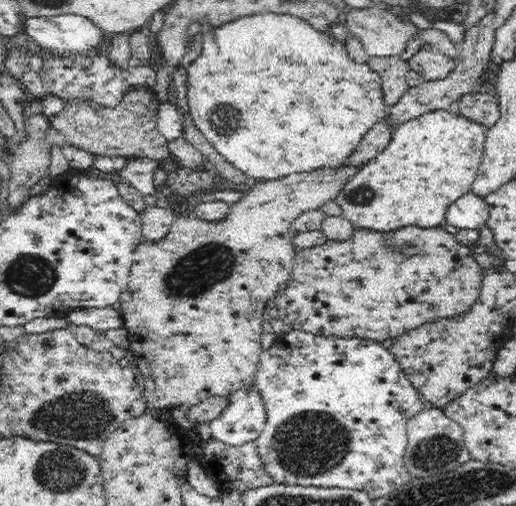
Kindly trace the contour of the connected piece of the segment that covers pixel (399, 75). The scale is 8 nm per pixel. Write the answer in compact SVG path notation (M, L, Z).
M394 54L388 57L369 57L366 63L383 79L385 102L389 108L407 90L405 74L409 72L408 56Z

